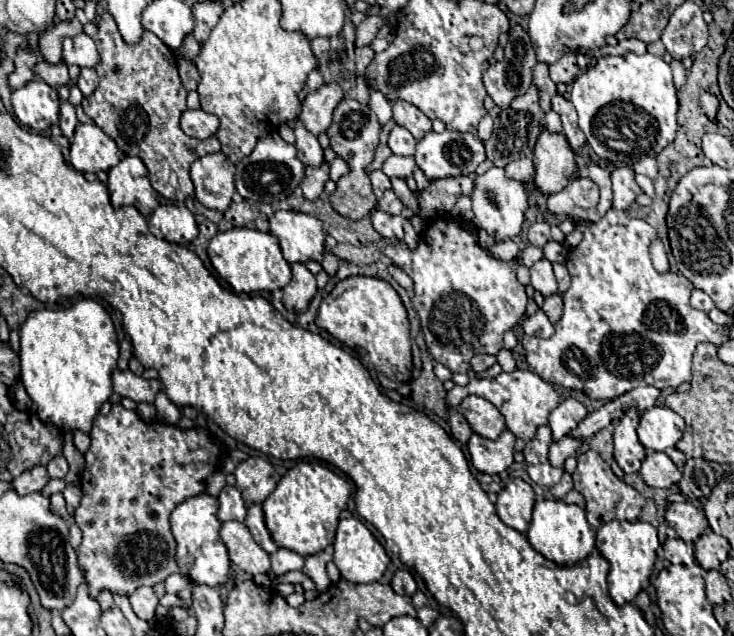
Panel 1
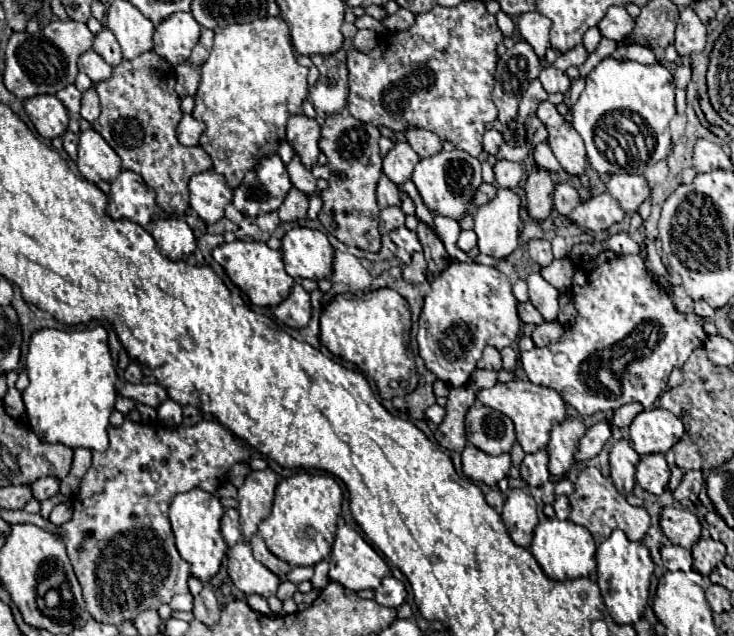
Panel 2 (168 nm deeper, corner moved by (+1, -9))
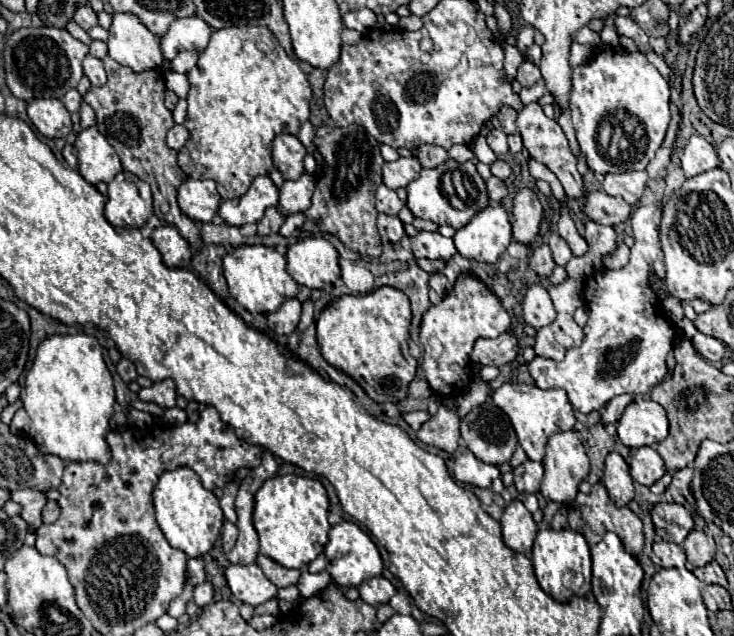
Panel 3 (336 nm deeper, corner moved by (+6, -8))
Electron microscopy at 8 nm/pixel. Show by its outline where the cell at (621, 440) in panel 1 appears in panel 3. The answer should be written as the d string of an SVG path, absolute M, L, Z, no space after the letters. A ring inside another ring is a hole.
M610 452L606 456L606 468L604 468L602 482L608 488L610 500L616 506L626 506L634 498L634 482L630 478L630 468L618 452Z

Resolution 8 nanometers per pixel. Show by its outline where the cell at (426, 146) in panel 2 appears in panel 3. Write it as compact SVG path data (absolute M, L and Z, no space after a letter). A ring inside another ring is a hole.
M422 144L418 146L418 152L416 152L416 158L420 160L420 164L424 168L434 168L442 162L448 160L448 152L442 148L442 146L434 146L434 144Z

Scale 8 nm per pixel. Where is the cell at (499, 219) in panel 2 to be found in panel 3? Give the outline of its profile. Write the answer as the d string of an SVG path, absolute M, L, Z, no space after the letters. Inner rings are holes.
M502 204L486 206L456 232L456 250L476 262L496 262L512 240L512 226Z

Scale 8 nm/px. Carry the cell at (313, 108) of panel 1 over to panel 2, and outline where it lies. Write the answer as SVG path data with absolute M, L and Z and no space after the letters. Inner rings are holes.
M293 115L287 125L287 143L293 153L303 159L303 167L313 167L317 163L319 147L317 141L321 137L321 125L317 119L309 119L305 115Z

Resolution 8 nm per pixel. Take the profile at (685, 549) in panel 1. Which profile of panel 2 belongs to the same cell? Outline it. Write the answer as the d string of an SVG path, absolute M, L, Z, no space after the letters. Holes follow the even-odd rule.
M669 544L661 548L660 554L667 571L683 571L687 575L687 579L699 585L705 593L708 577L701 575L693 569L693 559L690 550Z

